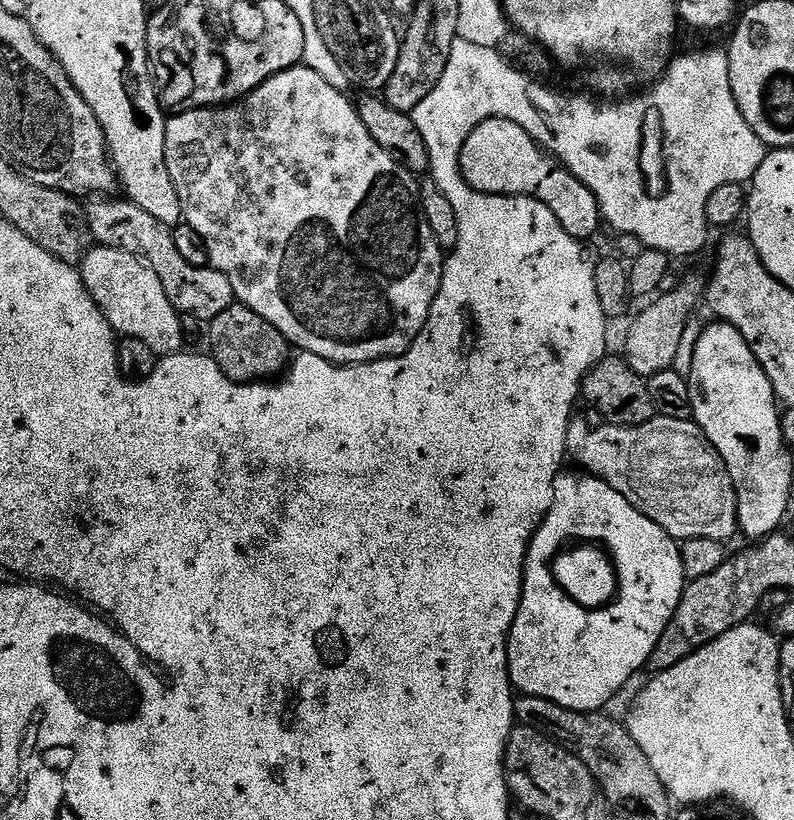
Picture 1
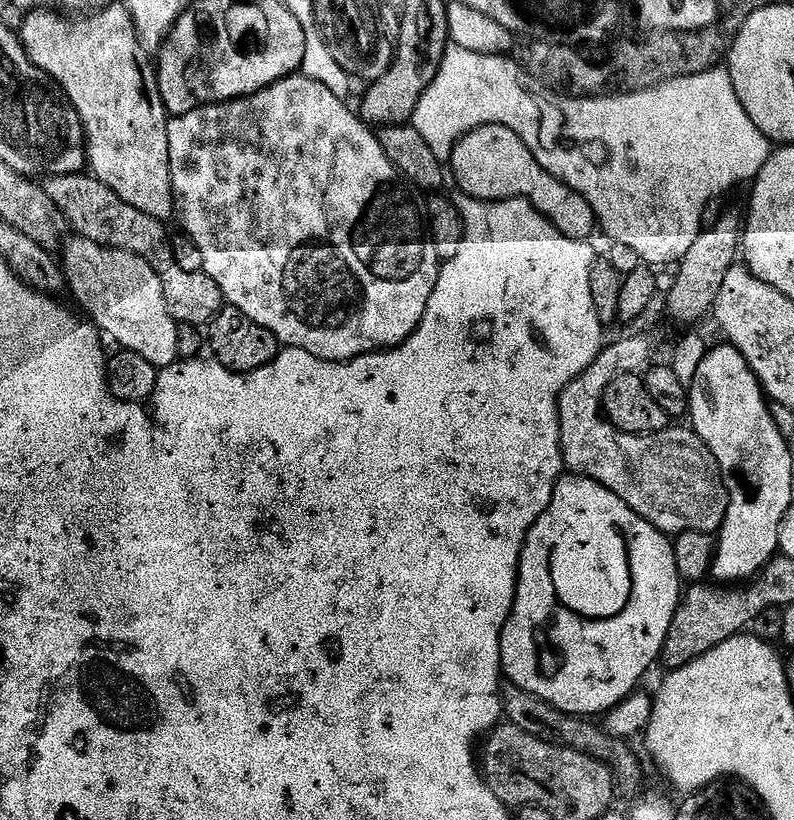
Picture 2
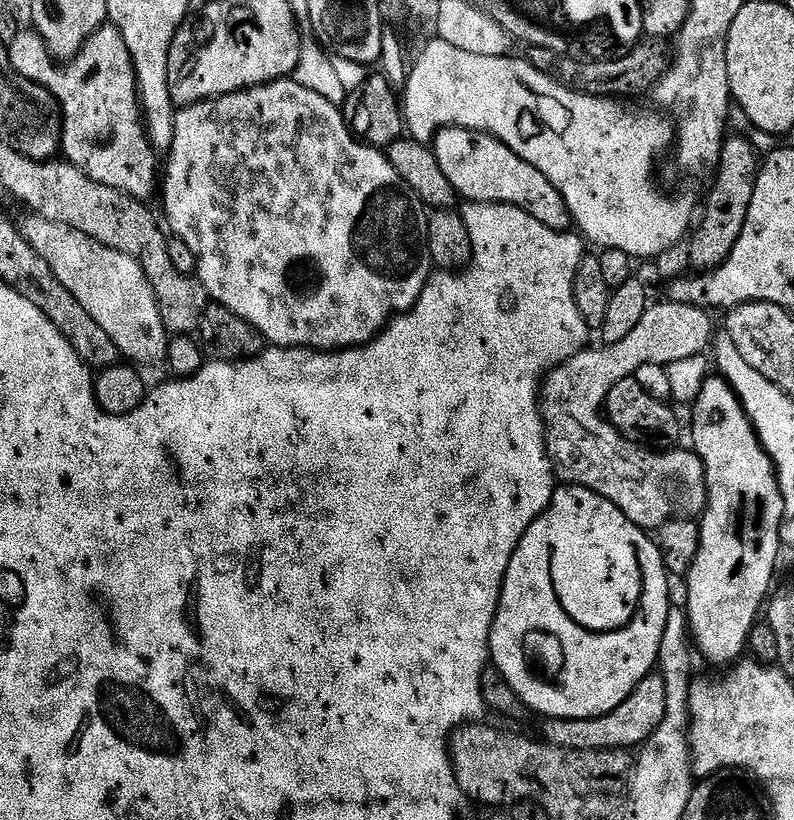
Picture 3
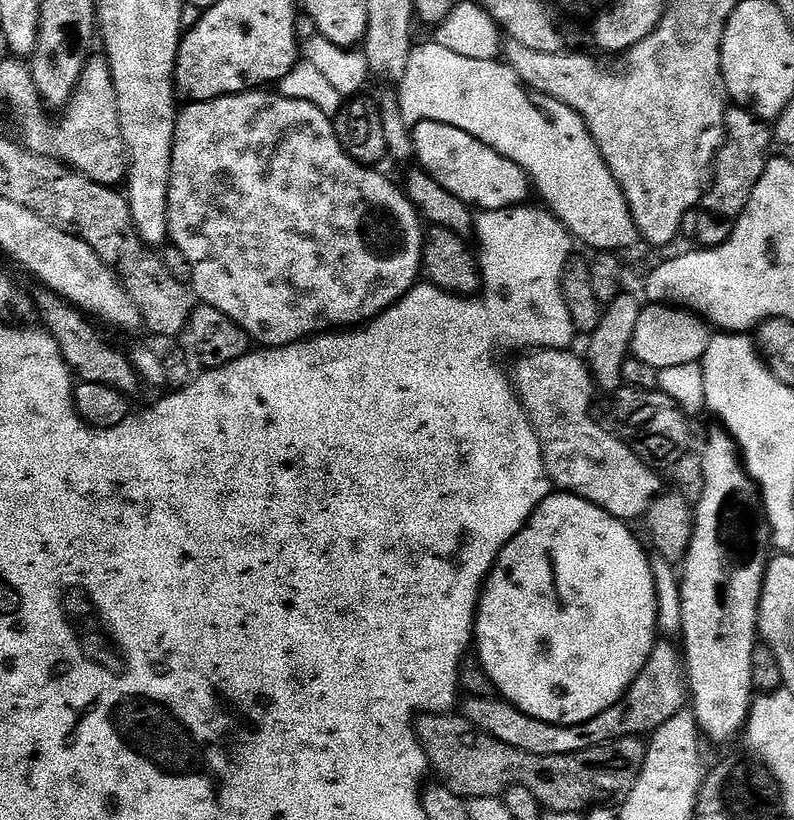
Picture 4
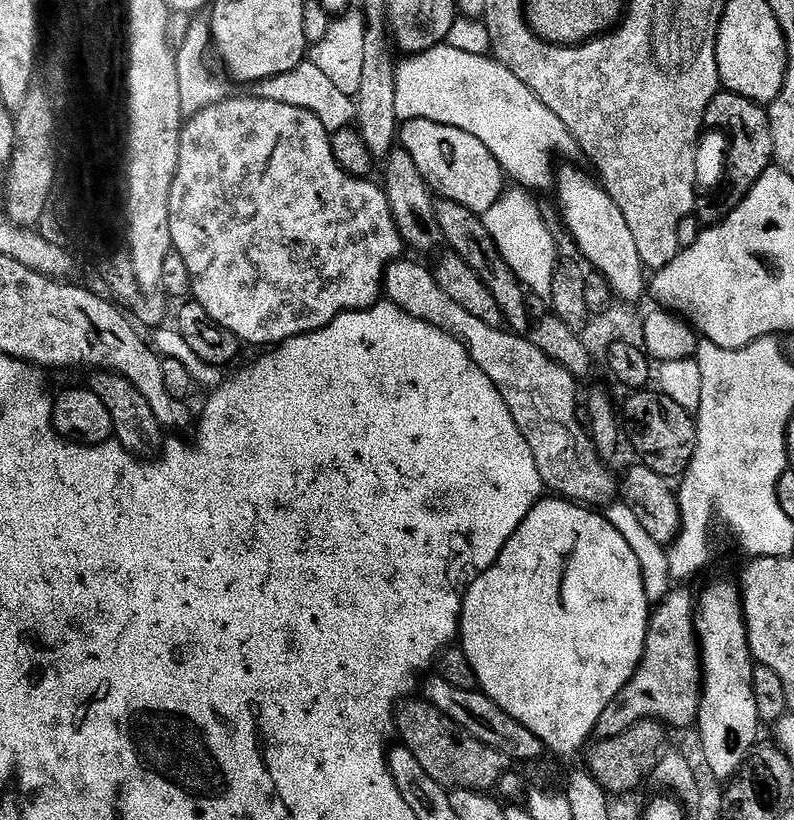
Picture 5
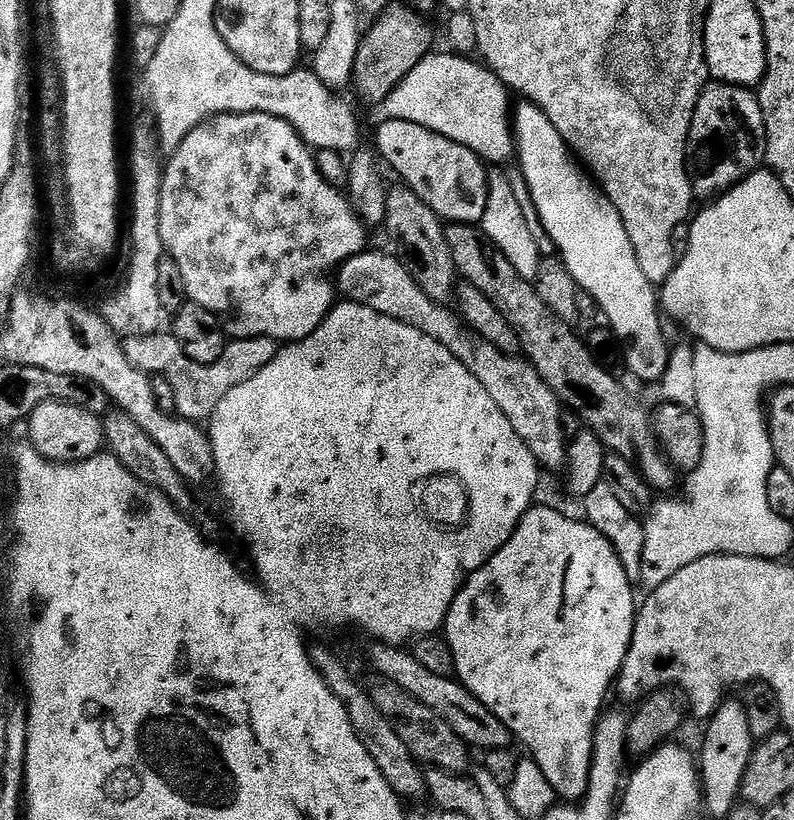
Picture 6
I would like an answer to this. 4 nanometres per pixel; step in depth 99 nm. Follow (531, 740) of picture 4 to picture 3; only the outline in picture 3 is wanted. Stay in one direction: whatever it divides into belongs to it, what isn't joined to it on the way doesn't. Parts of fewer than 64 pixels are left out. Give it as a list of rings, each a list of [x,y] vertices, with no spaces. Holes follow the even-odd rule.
[[[653,674],[642,678],[632,693],[610,714],[602,714],[589,720],[554,720],[545,719],[539,735],[545,744],[553,744],[559,748],[570,750],[586,750],[587,752],[611,752],[613,750],[636,750],[644,745],[651,735],[661,726],[666,713],[666,691],[663,678]]]

